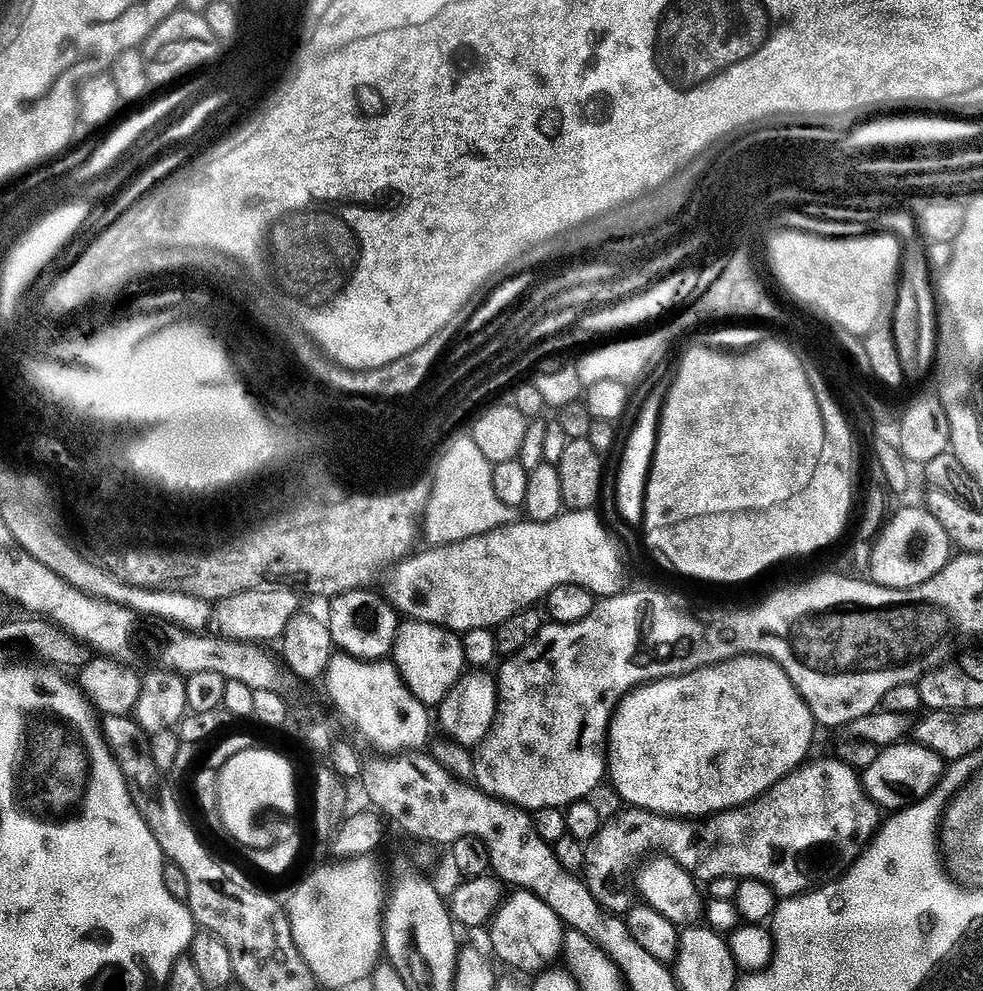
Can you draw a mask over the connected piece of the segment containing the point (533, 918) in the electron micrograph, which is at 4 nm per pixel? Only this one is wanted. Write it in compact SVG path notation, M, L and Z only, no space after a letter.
M516 890L503 901L489 925L490 944L504 964L520 972L539 974L561 959L564 950L565 925L546 901L532 892Z

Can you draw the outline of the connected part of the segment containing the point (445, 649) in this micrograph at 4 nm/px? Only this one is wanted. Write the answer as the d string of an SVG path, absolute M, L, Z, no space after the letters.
M417 620L404 622L401 628L395 629L396 641L393 644L390 655L391 663L395 664L404 680L404 685L418 698L418 702L429 706L438 706L447 698L448 691L460 680L466 672L466 661L464 658L464 642L457 633L450 632L446 628L440 628L436 624L423 624Z

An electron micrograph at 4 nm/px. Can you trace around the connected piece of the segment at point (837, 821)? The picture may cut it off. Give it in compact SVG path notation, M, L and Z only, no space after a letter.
M838 758L832 760L818 760L816 762L809 761L805 763L799 770L790 776L778 781L773 788L765 792L759 800L753 800L751 804L745 804L743 808L732 808L729 812L717 812L715 816L706 816L703 818L661 818L648 820L648 828L644 828L644 832L656 832L656 850L662 850L663 855L670 857L678 866L686 869L697 881L709 882L718 878L726 878L733 876L741 880L757 880L763 884L768 884L780 898L791 898L798 895L805 895L810 889L813 889L820 881L818 881L833 864L849 864L857 859L865 846L879 831L882 822L881 809L875 801L867 796L867 791L863 786L861 777L857 776L857 771L848 764L841 762Z

